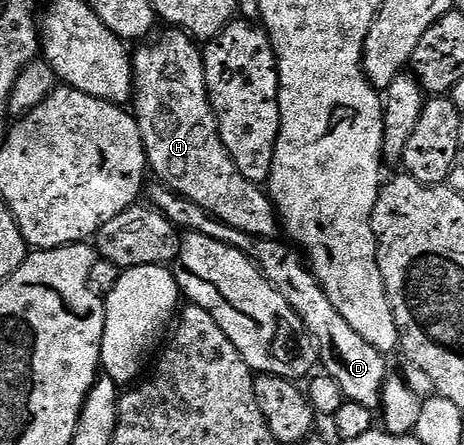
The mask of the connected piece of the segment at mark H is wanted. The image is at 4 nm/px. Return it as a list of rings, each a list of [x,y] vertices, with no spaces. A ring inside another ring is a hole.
[[[167,29],[160,39],[154,39],[144,42],[140,46],[144,47],[133,55],[133,114],[141,129],[150,174],[155,174],[162,186],[193,201],[193,205],[201,205],[201,209],[225,225],[241,229],[241,233],[253,235],[256,239],[276,238],[281,224],[270,194],[260,184],[249,182],[239,173],[219,136],[219,121],[211,108],[205,85],[200,44],[187,32],[178,29]]]

